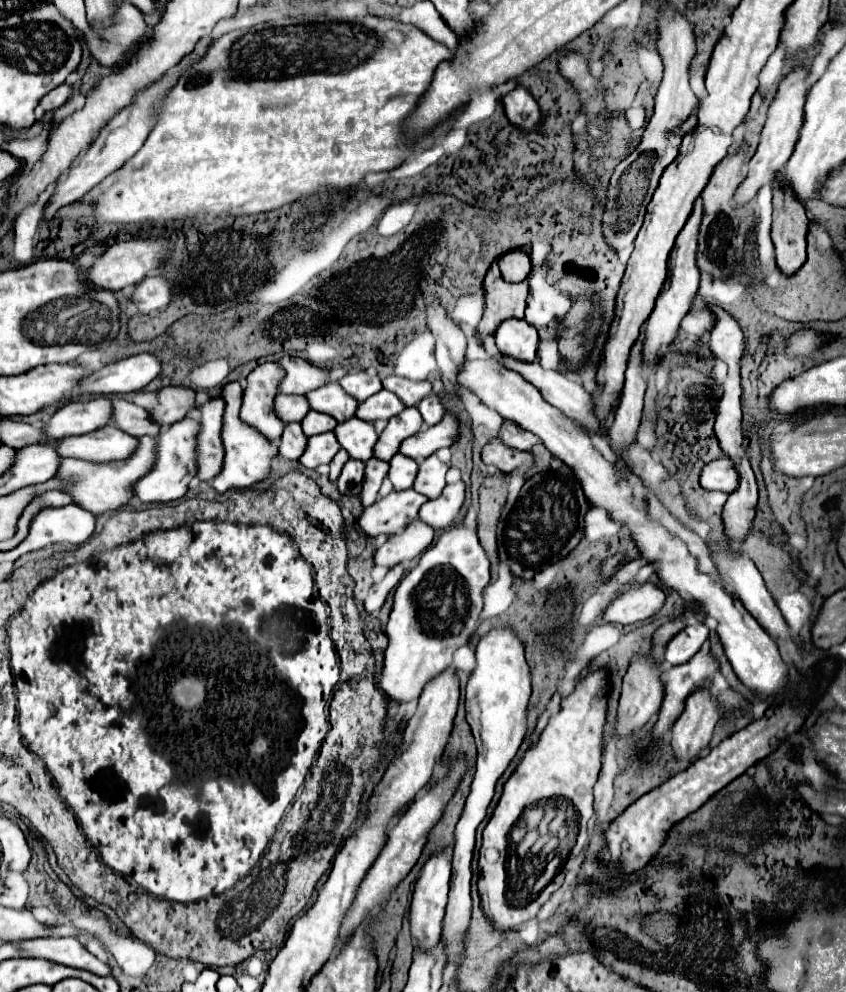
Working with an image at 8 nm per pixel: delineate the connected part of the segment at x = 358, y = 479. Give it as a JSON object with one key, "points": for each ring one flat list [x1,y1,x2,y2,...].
{"points":[[349,460,345,466,343,466,343,472,337,480,337,486,339,486,339,492,341,494,359,494,361,490,361,482,363,482,363,470,365,470,365,462,359,462,359,460]]}

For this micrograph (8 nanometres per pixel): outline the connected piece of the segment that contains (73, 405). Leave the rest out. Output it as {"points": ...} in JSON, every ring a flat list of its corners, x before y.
{"points":[[97,398,91,402,67,402,43,426,43,434,53,440,75,434,87,434,105,426,109,418,111,400,107,398]]}

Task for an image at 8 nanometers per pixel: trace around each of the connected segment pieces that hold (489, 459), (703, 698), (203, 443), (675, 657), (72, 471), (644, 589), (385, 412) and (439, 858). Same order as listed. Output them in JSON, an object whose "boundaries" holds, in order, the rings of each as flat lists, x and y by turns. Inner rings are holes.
{"boundaries":[[[499,438,491,440,483,448,483,462,497,466,503,474,509,474,509,472,513,472,525,464,531,464,533,458,535,456,531,452,519,452,519,450,503,446,503,442]],[[697,688,685,700,685,710,673,724,673,750,683,762,693,762,699,758,711,742,713,728,721,718,721,708,715,706,711,692,707,688]],[[211,398,201,406,201,428,197,434,197,478,211,480,219,474,223,466,223,444,221,444,221,424,223,424,223,398]],[[705,624,687,626,685,630,681,630,669,640,665,648,665,660,673,666,689,662,695,656,695,652,701,648,701,644,707,640,707,636,709,636,709,630]],[[151,436,137,438,137,442,139,446,135,448,135,454,131,454,131,458,125,458,125,462,95,464,95,462,83,462,75,458,61,458,55,476,59,478,63,492,69,494,77,506,83,506,93,514,113,512,125,506,131,500,131,484,149,472,155,458,155,440]],[[643,584,635,590,623,592,619,600,615,600,607,612,607,622,621,622,621,624,635,624,651,618,657,614,665,604,665,594,655,584]],[[381,390,367,398,363,404,359,404,355,416,365,420,365,422,375,422,375,420,389,420,397,416,403,410,403,402,391,394,389,390]],[[435,852,421,868,421,876,413,890,411,900,411,936,415,946,421,948,435,948,441,940,441,922,445,916,447,906,447,892,449,892,449,878,451,878,451,858,445,852]]]}

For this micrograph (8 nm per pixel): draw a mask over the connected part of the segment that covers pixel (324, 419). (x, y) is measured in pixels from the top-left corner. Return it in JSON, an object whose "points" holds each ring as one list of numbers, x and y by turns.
{"points":[[309,410,307,416,301,420,301,428,303,428,303,434,305,436,315,436,315,434,323,434,323,432,329,432,337,426,337,420,329,414,323,414,323,412,315,412,315,410]]}

